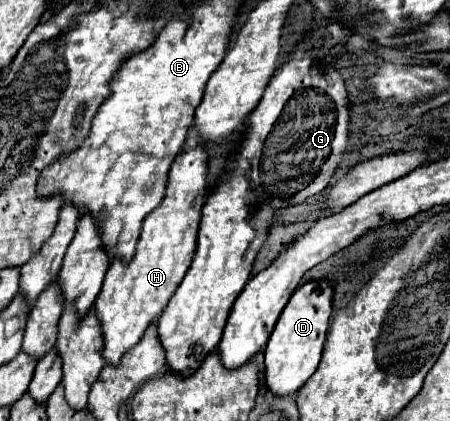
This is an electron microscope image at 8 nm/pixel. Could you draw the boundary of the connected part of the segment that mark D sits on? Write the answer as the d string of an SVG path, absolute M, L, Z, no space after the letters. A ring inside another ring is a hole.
M316 279L300 285L288 305L284 307L274 333L270 335L270 341L266 345L266 385L268 389L282 397L296 393L308 377L316 371L320 357L322 357L322 345L326 339L330 315L332 315L332 297L334 297L334 283L326 279Z

